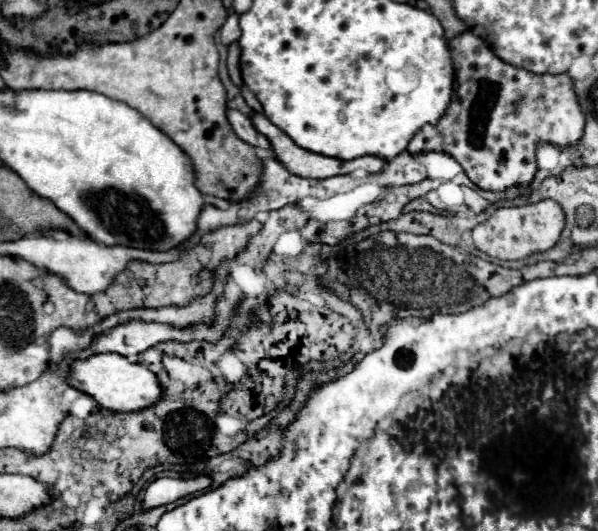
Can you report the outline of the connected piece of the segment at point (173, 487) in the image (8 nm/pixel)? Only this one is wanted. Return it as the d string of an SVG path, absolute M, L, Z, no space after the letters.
M198 476L192 480L172 480L172 478L160 478L154 480L148 488L146 488L146 496L144 496L144 510L160 506L160 504L168 504L178 500L180 496L188 496L192 492L202 492L210 486L210 476Z

